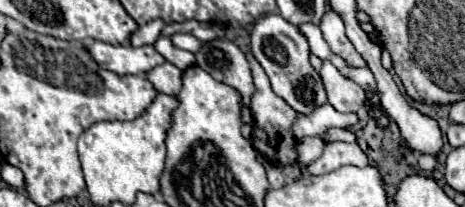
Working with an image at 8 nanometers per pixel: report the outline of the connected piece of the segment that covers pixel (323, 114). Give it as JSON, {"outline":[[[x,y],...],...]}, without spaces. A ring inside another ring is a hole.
{"outline":[[[324,105],[324,107],[318,107],[318,111],[312,111],[310,115],[300,117],[296,121],[296,127],[292,127],[294,135],[298,139],[308,137],[308,135],[322,135],[324,131],[328,131],[332,127],[346,127],[346,125],[352,125],[358,121],[356,113],[348,113],[348,121],[338,121],[338,119],[330,117],[330,111],[334,111],[334,109],[330,105]]]}

